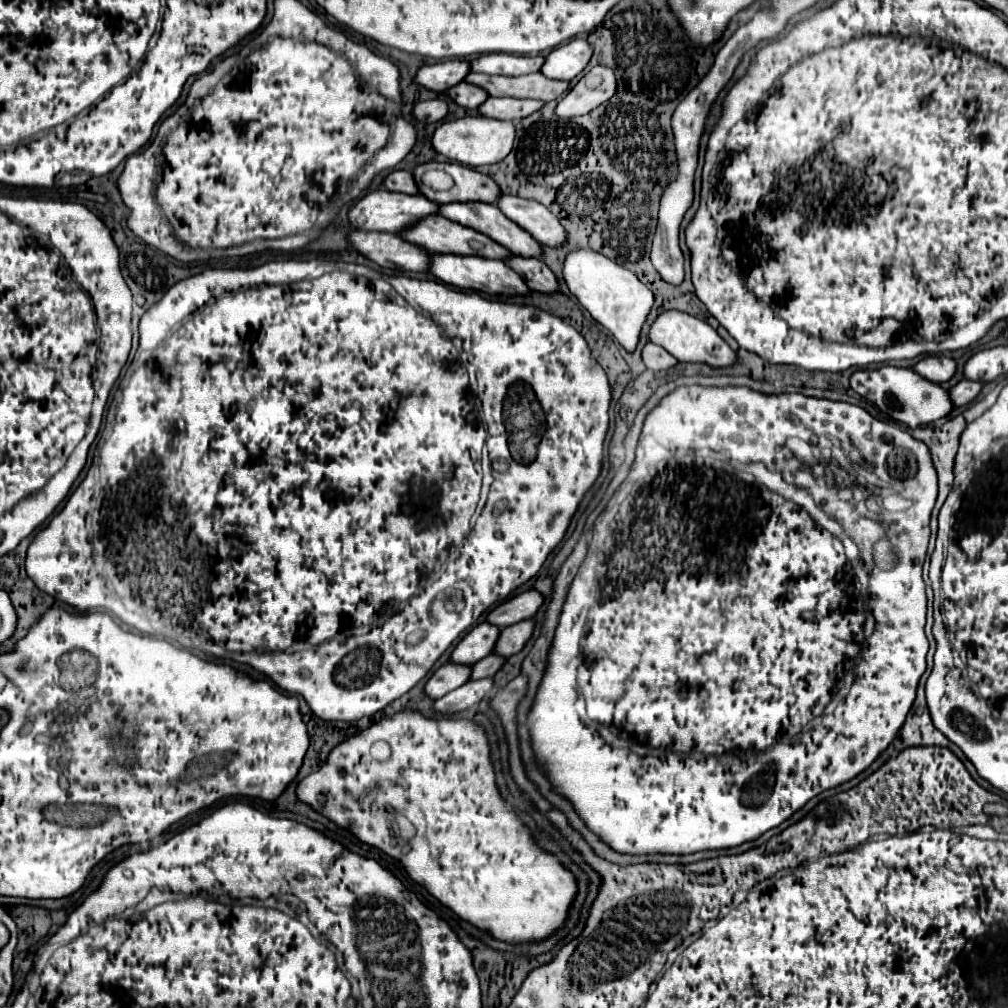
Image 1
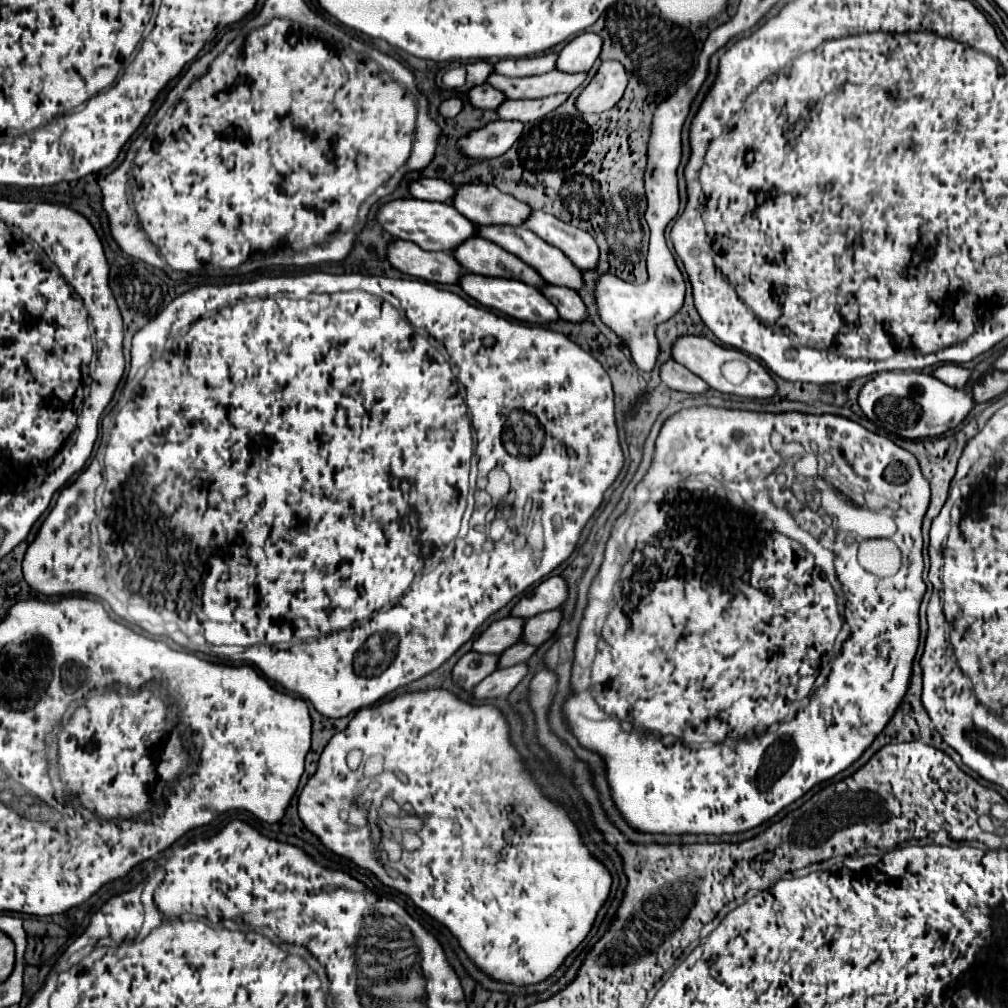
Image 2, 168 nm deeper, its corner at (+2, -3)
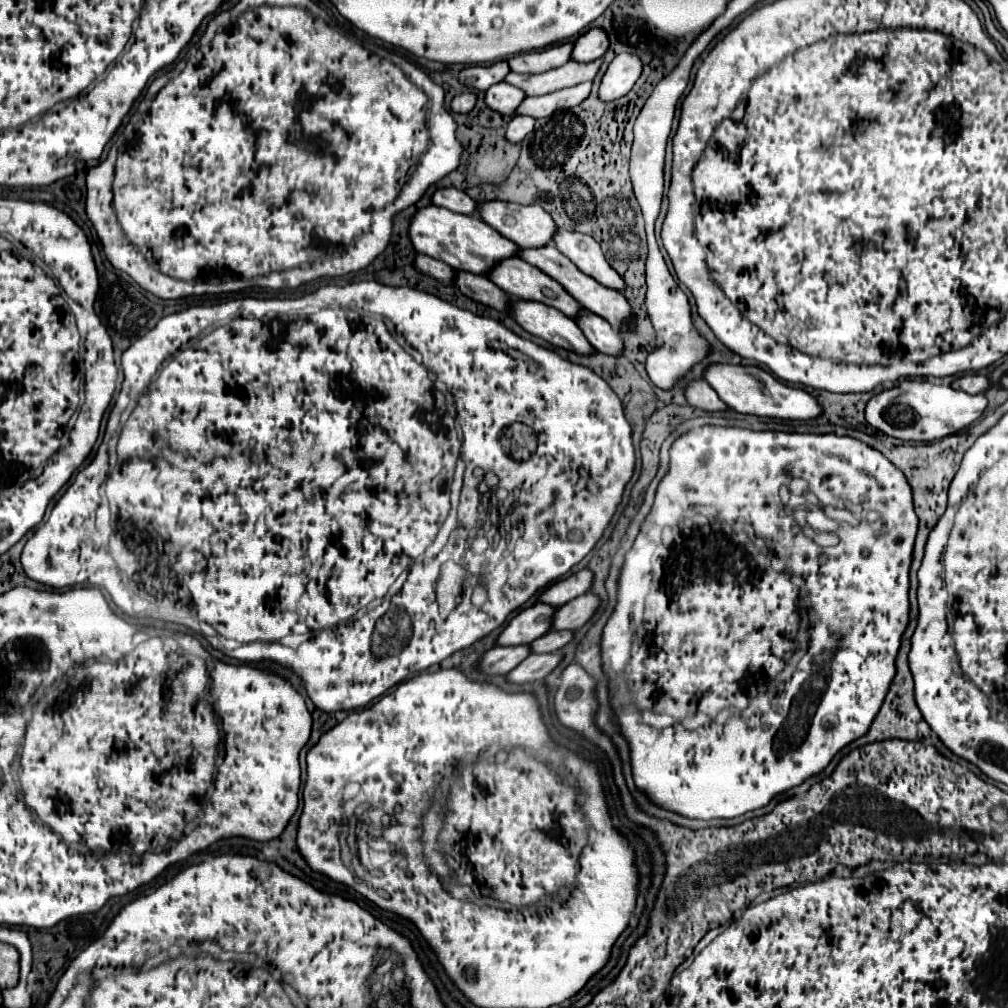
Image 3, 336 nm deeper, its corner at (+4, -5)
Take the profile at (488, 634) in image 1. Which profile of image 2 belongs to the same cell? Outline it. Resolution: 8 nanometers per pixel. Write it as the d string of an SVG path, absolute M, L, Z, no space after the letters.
M503 618L493 622L475 642L473 650L477 652L491 652L491 654L503 654L503 650L515 646L521 640L523 634L523 618Z

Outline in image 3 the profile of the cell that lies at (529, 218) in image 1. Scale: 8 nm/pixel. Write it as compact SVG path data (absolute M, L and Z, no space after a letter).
M557 228L551 242L583 274L595 278L599 284L603 284L607 288L621 290L621 278L617 278L617 272L607 264L603 252L601 252L601 246L591 236Z

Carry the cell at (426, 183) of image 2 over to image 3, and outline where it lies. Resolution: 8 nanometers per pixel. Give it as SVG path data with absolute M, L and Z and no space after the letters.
M457 188L435 190L435 194L431 196L431 202L435 206L443 206L443 208L449 208L451 212L459 212L459 214L475 214L475 210L477 210L477 202L471 200L463 190L457 190Z

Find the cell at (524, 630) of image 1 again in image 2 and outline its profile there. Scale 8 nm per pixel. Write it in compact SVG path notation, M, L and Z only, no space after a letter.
M559 608L551 610L551 612L541 612L539 616L529 618L525 622L521 640L527 644L533 644L533 646L541 646L545 640L549 640L555 634L555 630L561 624L561 618L563 618L563 612Z

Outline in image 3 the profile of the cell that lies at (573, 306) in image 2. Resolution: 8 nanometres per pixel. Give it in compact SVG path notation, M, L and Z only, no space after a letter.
M581 308L575 316L575 322L595 350L605 352L605 354L613 354L613 356L621 352L621 348L623 348L621 338L611 328L611 324L607 320L603 320L601 316L593 314L587 308Z

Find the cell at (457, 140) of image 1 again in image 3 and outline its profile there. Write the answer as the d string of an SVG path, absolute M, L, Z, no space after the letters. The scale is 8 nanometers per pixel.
M513 116L505 128L505 140L511 144L519 144L531 130L535 120L529 116Z

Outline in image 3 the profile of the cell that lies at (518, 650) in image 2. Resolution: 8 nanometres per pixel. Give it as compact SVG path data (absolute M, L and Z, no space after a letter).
M565 630L565 632L547 632L543 636L539 636L537 640L533 640L529 644L529 650L531 654L547 654L547 652L555 652L559 648L563 648L567 642L571 642L573 638L573 632Z

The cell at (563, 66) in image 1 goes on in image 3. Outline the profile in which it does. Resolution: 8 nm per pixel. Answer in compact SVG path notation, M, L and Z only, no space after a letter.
M591 28L589 32L583 32L575 44L573 44L573 52L571 52L571 60L575 62L593 62L597 58L601 58L609 48L609 40L605 36L605 32Z

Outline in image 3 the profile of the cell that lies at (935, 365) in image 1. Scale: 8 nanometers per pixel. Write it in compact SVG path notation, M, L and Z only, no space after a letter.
M963 374L951 382L951 388L963 390L967 394L979 394L989 388L989 380L983 374Z

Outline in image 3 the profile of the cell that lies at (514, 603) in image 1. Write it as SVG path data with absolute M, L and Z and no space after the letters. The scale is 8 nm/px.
M579 570L567 578L561 578L553 582L549 588L545 588L539 596L539 602L551 604L553 608L563 606L565 602L585 594L591 586L591 572L589 570Z

